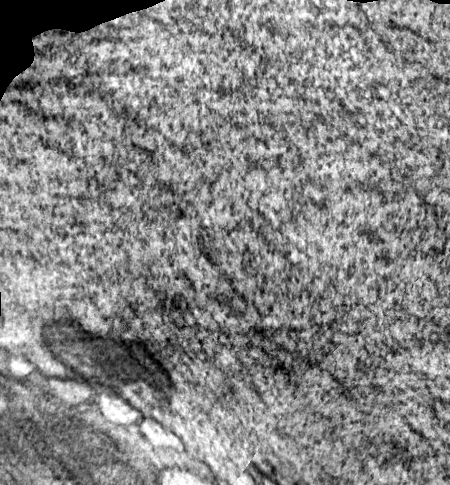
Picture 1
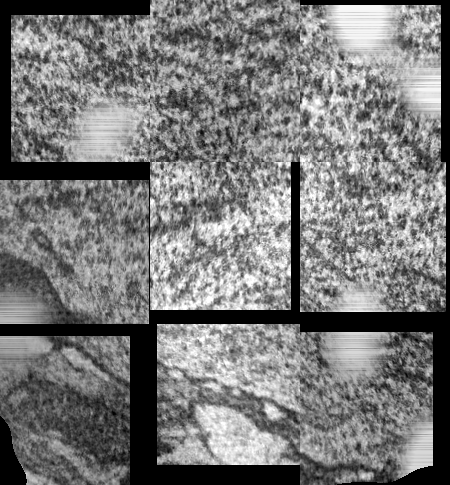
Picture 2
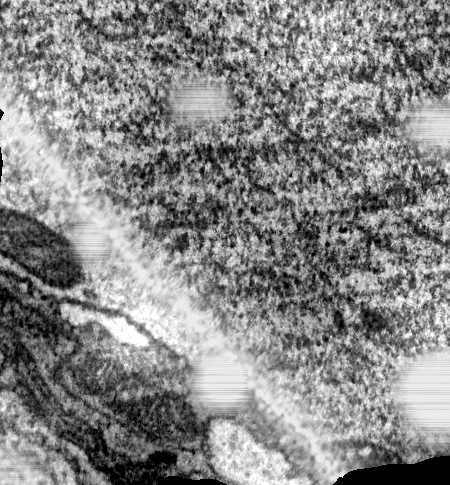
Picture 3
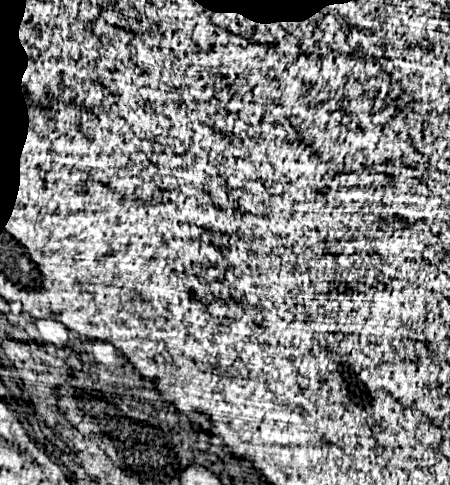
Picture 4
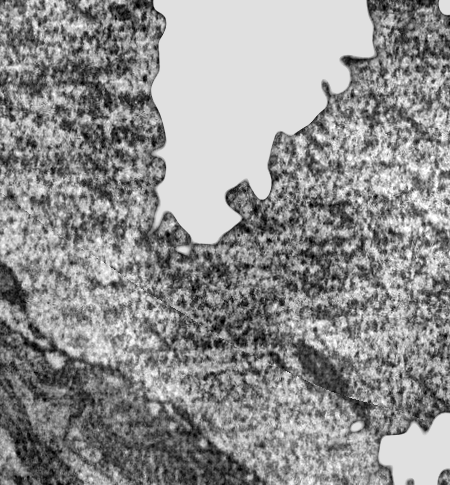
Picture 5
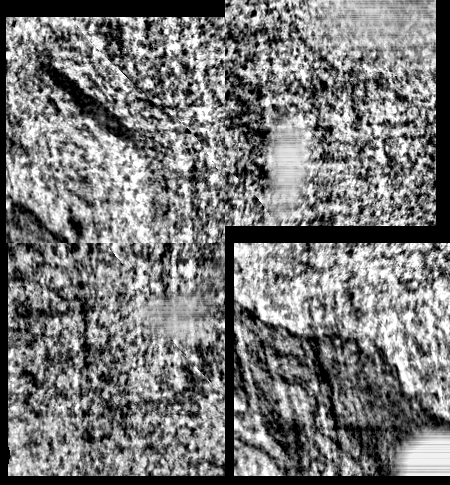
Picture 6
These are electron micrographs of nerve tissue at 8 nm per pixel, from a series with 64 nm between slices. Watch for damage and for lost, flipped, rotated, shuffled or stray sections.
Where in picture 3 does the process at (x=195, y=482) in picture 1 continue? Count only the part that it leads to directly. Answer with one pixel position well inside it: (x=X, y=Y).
(x=234, y=454)

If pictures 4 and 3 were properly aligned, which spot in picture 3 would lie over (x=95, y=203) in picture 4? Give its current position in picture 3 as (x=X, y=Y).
(x=78, y=166)

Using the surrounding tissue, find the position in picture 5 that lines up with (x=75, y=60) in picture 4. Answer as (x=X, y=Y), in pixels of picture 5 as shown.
(x=25, y=83)

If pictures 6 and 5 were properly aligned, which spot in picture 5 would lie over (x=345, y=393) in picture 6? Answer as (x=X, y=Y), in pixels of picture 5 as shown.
(x=112, y=413)

